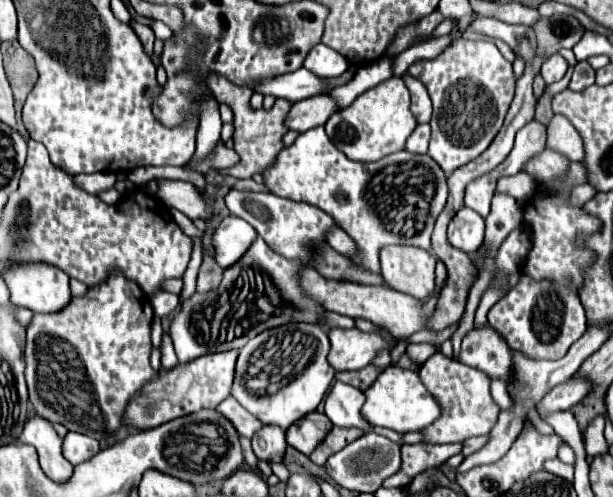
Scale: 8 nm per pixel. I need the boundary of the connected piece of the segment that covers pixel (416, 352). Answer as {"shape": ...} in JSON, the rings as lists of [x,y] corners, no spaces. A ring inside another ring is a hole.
{"shape":[[[429,343],[409,344],[406,353],[414,363],[421,366],[422,363],[436,353],[436,349]]]}

